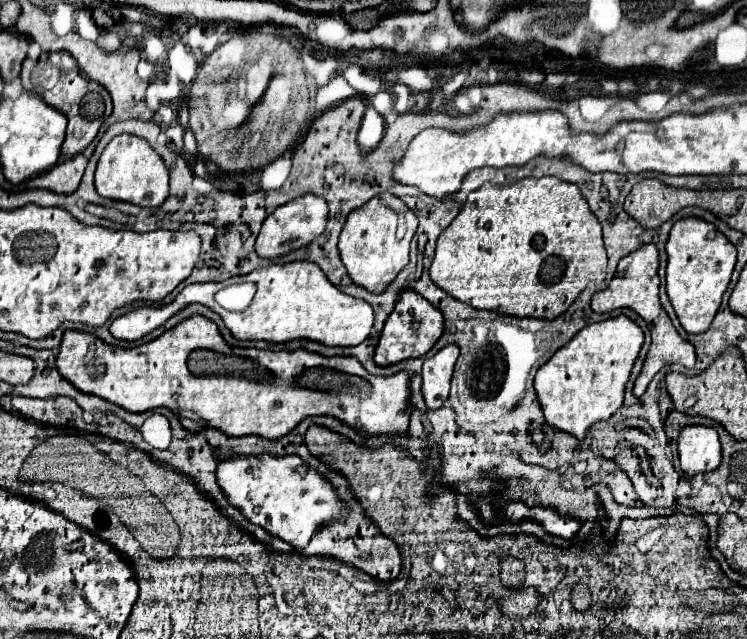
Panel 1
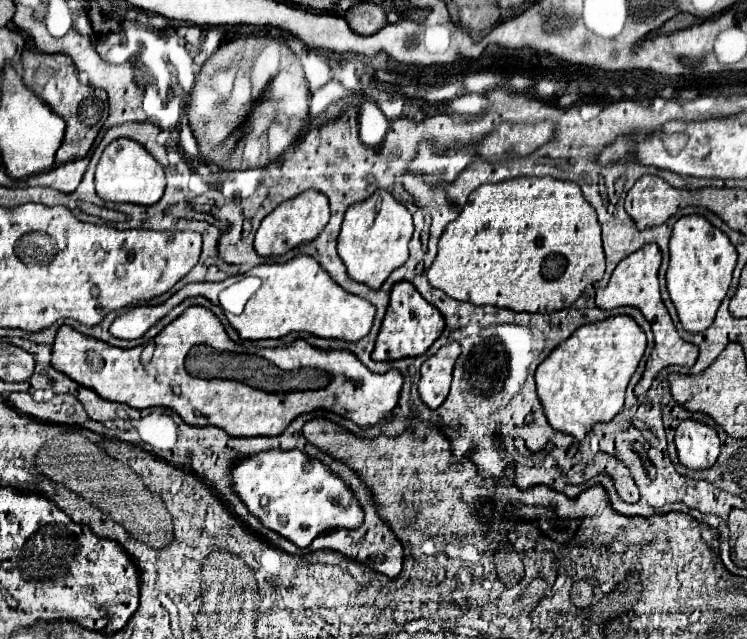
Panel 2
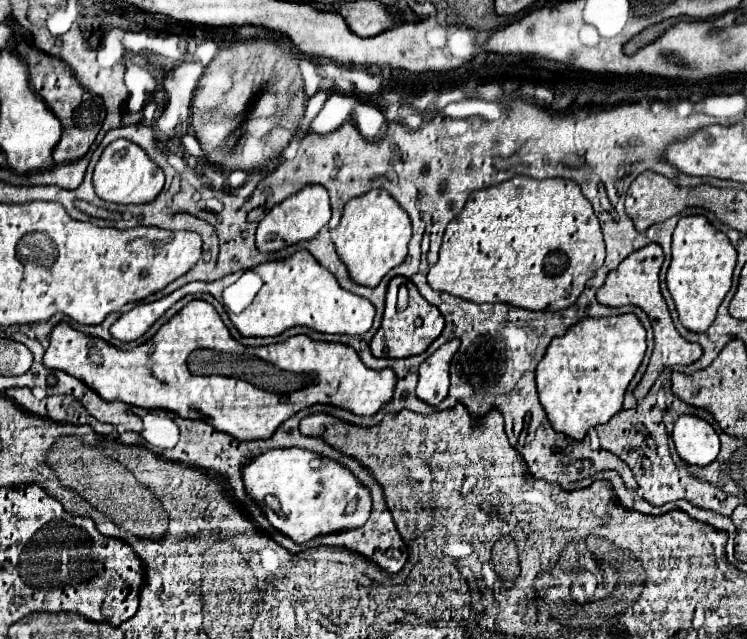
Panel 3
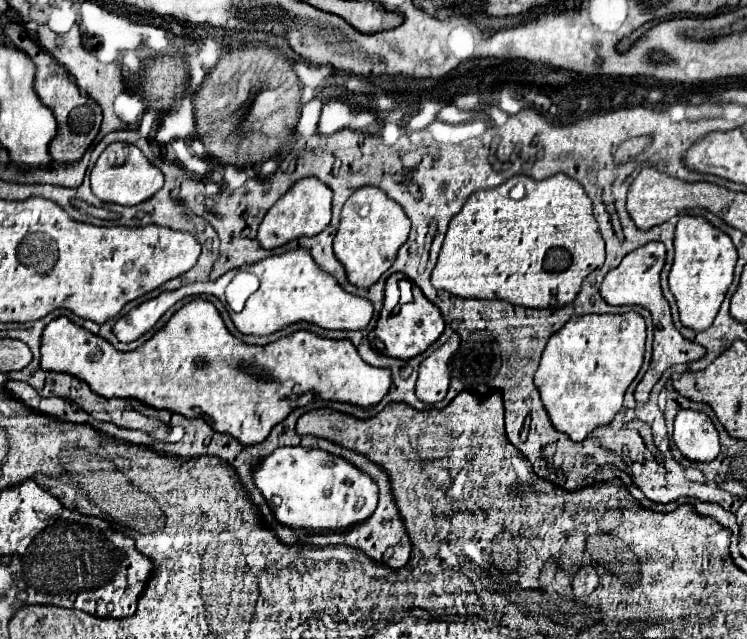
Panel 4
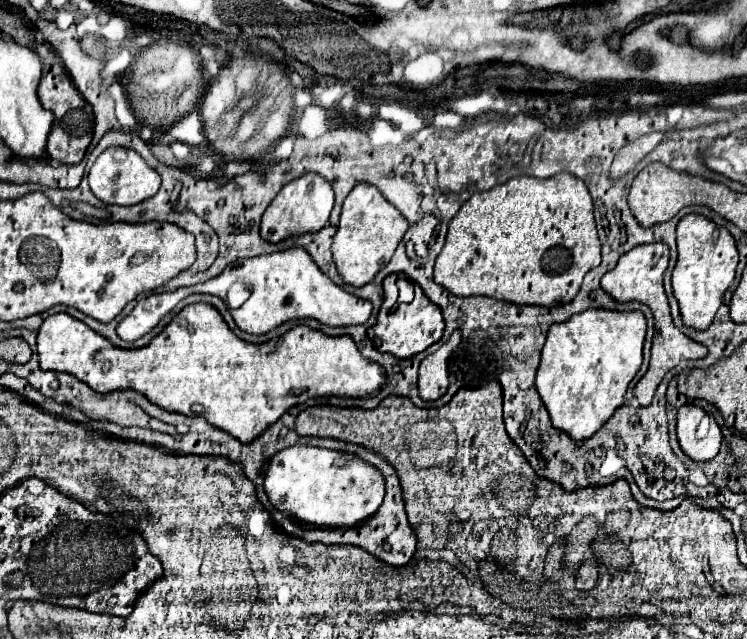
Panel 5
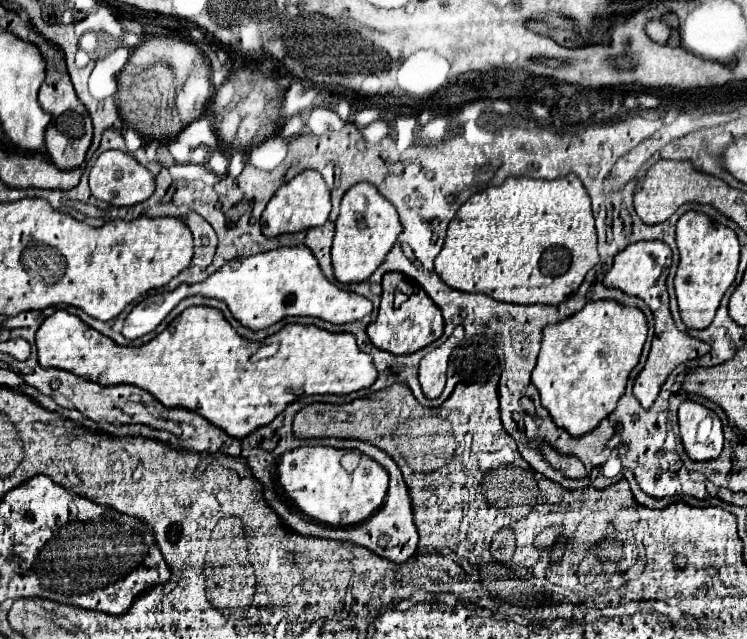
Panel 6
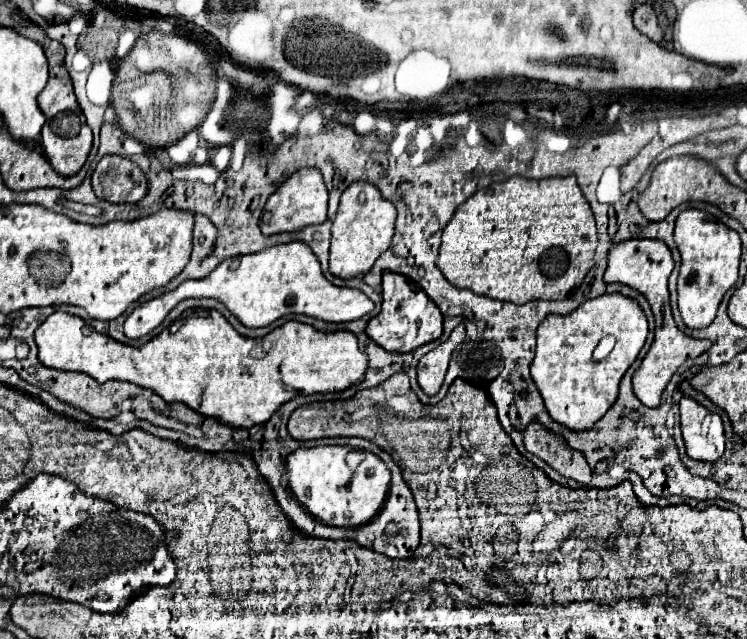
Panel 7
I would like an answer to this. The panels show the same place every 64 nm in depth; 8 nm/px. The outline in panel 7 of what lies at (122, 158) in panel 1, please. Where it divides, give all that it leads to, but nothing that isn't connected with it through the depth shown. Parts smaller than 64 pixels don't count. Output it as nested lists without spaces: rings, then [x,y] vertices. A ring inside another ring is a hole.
[[[118,154],[104,156],[98,162],[92,174],[92,186],[96,190],[96,196],[118,204],[138,202],[148,190],[144,172],[132,160]]]

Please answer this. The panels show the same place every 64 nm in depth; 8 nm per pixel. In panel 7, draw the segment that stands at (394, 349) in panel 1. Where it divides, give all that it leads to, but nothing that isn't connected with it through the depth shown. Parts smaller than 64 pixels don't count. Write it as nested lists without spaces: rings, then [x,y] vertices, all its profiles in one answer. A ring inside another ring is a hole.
[[[384,272],[384,276],[382,276],[382,310],[378,316],[374,316],[368,322],[366,334],[388,352],[412,352],[418,346],[440,338],[442,312],[414,280],[408,280],[408,276],[402,276],[396,272]]]

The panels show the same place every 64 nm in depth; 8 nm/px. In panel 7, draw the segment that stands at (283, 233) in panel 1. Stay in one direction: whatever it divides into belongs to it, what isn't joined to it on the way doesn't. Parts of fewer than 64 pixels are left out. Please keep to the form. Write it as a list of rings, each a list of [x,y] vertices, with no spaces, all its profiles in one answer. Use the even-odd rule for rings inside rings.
[[[300,168],[296,170],[284,184],[276,188],[276,192],[268,198],[264,210],[272,212],[272,220],[262,226],[264,234],[280,234],[280,232],[296,232],[304,226],[320,224],[326,220],[328,208],[328,188],[322,180],[318,168]]]

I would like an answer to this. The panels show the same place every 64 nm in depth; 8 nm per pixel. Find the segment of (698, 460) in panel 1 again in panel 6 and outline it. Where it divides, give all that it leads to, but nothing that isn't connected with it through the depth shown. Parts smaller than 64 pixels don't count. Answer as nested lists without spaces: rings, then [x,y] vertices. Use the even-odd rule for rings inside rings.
[[[684,400],[678,408],[678,424],[682,444],[692,460],[702,462],[720,456],[724,436],[722,422],[714,412],[710,412],[702,404]]]

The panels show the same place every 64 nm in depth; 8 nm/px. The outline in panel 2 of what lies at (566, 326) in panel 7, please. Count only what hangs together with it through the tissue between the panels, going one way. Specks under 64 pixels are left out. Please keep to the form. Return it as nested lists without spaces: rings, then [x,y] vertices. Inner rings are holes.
[[[612,316],[600,322],[584,324],[580,330],[574,330],[570,338],[560,342],[548,358],[536,368],[536,388],[542,402],[544,414],[550,426],[558,432],[570,434],[576,440],[584,440],[584,434],[598,422],[610,422],[618,412],[624,410],[624,392],[636,372],[646,350],[646,334],[636,324],[632,316]]]

